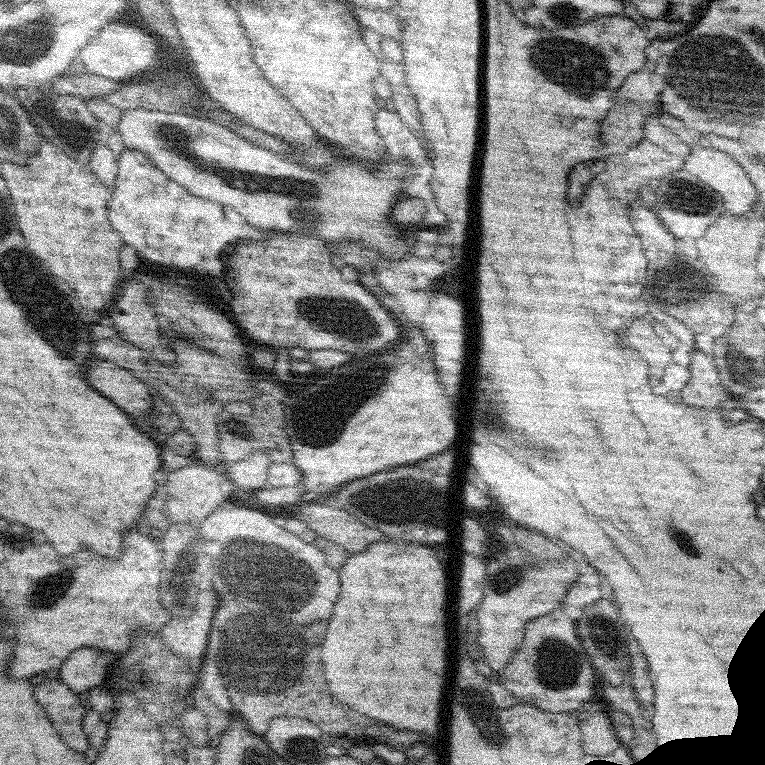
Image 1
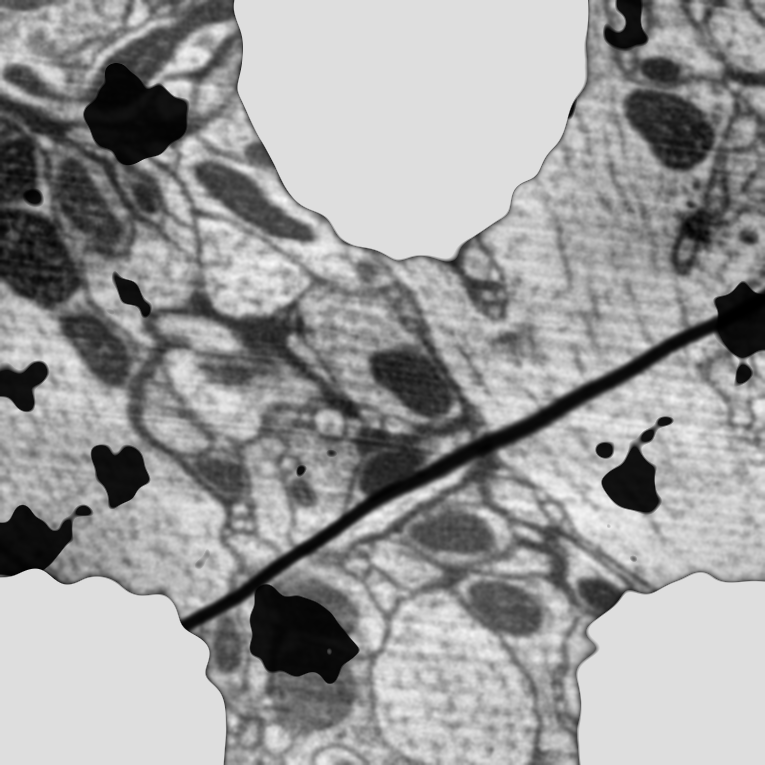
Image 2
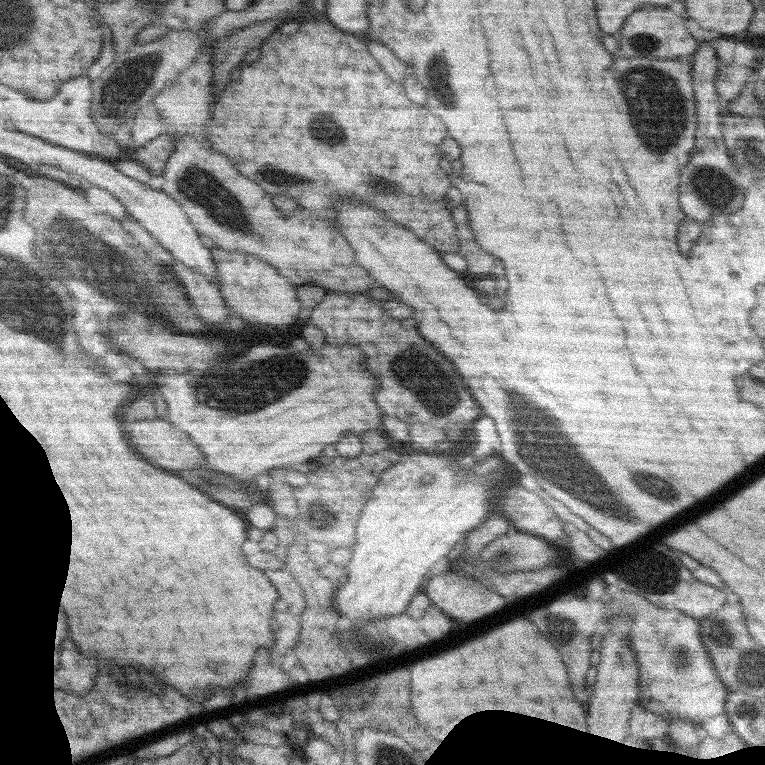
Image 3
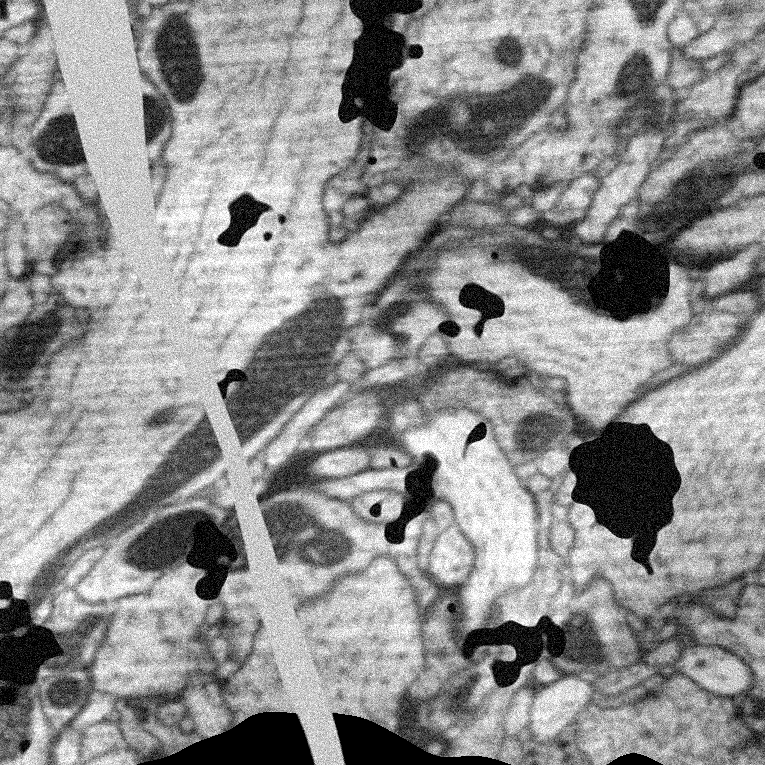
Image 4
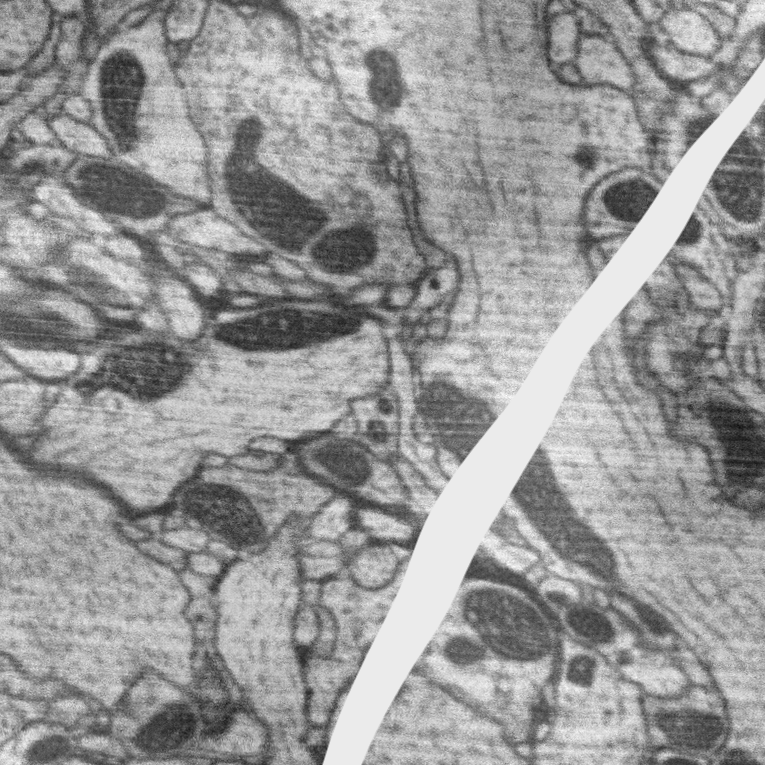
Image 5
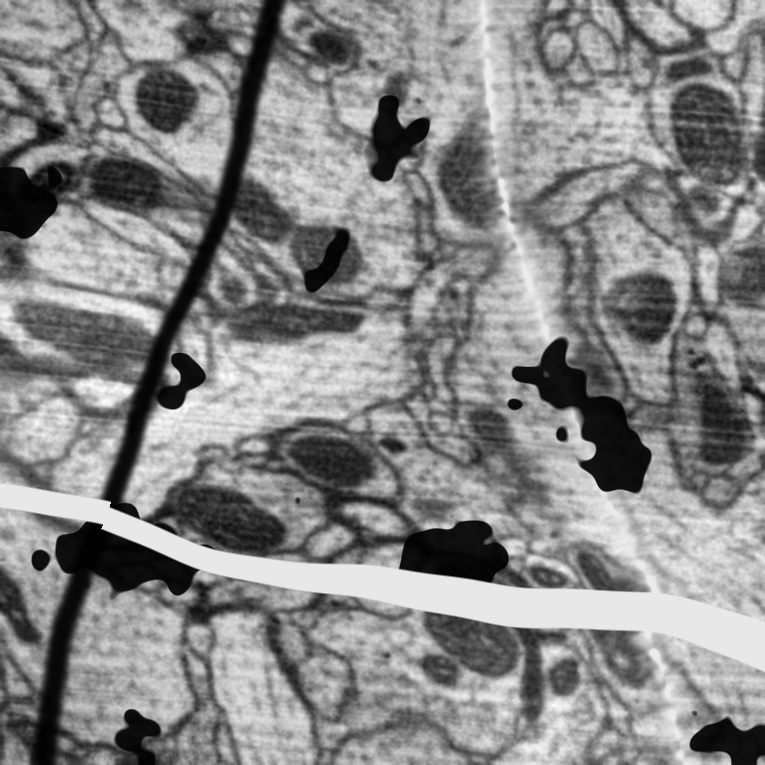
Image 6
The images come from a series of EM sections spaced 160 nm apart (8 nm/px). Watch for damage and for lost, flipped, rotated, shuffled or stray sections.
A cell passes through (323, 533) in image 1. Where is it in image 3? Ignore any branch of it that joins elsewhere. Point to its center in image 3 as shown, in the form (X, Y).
(462, 598)

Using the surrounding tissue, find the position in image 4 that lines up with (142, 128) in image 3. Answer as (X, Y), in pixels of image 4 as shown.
(677, 28)

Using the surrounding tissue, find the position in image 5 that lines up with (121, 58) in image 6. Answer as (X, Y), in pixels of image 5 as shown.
(87, 60)

